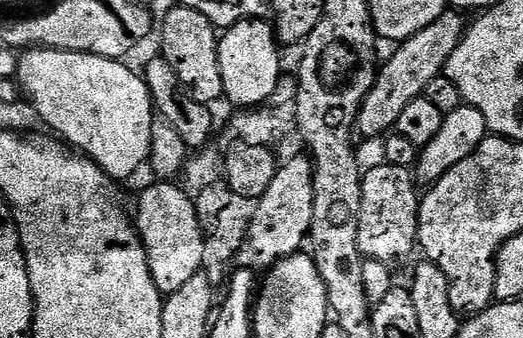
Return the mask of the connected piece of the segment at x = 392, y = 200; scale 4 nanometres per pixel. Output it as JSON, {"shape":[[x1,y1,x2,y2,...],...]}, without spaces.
{"shape":[[380,162,380,167,371,167,362,172,361,217,357,229,357,241,364,259,376,259,388,265,396,265,411,254,416,254,419,241,419,201,421,198,417,180,406,167]]}

